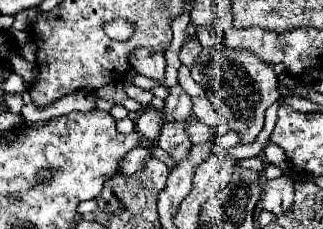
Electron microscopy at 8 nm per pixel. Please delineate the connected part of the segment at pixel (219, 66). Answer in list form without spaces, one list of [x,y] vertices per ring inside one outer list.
[[[218,43],[212,49],[202,49],[190,71],[192,79],[204,89],[214,109],[222,111],[230,129],[240,135],[240,143],[252,143],[264,127],[266,109],[280,99],[274,67],[262,63],[262,59],[250,55],[250,51],[230,51],[230,47]]]

